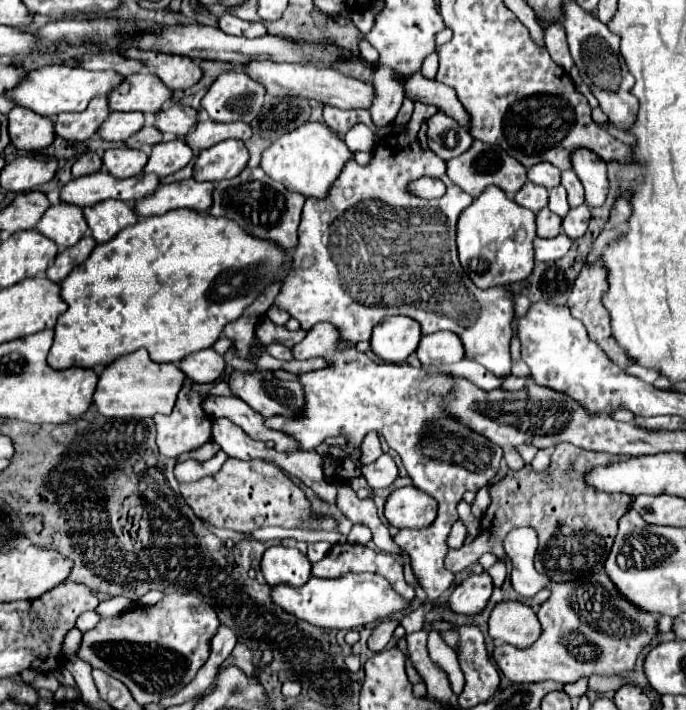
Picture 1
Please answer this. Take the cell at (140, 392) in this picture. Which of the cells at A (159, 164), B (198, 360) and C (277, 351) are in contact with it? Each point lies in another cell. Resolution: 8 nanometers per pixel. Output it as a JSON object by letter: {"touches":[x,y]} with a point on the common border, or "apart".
{"A":"apart","B":{"touches":[181,372]},"C":"apart"}

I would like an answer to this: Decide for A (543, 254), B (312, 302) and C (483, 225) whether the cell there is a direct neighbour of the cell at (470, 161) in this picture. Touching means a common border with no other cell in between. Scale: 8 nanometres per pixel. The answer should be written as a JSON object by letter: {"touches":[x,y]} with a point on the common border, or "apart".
{"A":"apart","B":{"touches":[455,183]},"C":{"touches":[497,188]}}

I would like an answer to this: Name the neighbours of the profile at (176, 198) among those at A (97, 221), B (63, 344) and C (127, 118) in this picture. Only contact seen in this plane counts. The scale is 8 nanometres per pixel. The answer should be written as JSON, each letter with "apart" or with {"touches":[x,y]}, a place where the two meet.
{"A":{"touches":[134,210]},"B":{"touches":[174,209]},"C":"apart"}

